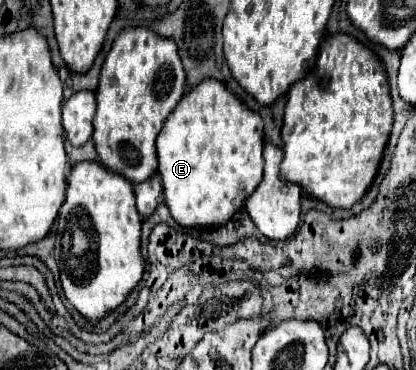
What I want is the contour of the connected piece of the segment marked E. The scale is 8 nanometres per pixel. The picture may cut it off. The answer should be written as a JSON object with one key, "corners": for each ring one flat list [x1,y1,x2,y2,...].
{"corners":[[203,80,197,84,167,118,157,136,159,174,163,182,165,204,179,226,211,228,223,226,245,206,247,196,255,192,263,178,263,120,259,114,239,102,219,80]]}

